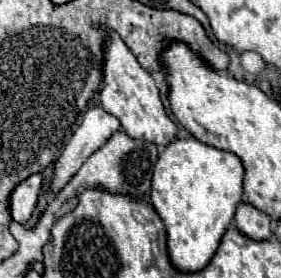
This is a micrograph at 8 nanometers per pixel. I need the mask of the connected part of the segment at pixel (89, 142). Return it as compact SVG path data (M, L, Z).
M100 106L90 108L84 114L82 124L76 128L70 142L66 144L62 158L54 164L50 192L58 194L70 182L70 178L80 170L80 166L88 160L88 156L94 154L102 144L106 144L108 138L118 128L120 128L120 122L116 116L108 114Z

